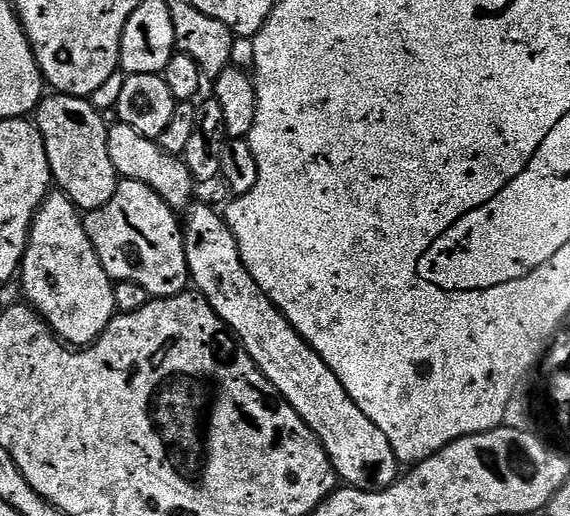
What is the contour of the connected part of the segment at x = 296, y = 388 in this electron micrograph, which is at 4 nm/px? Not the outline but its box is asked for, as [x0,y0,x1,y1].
[183,205,399,490]

